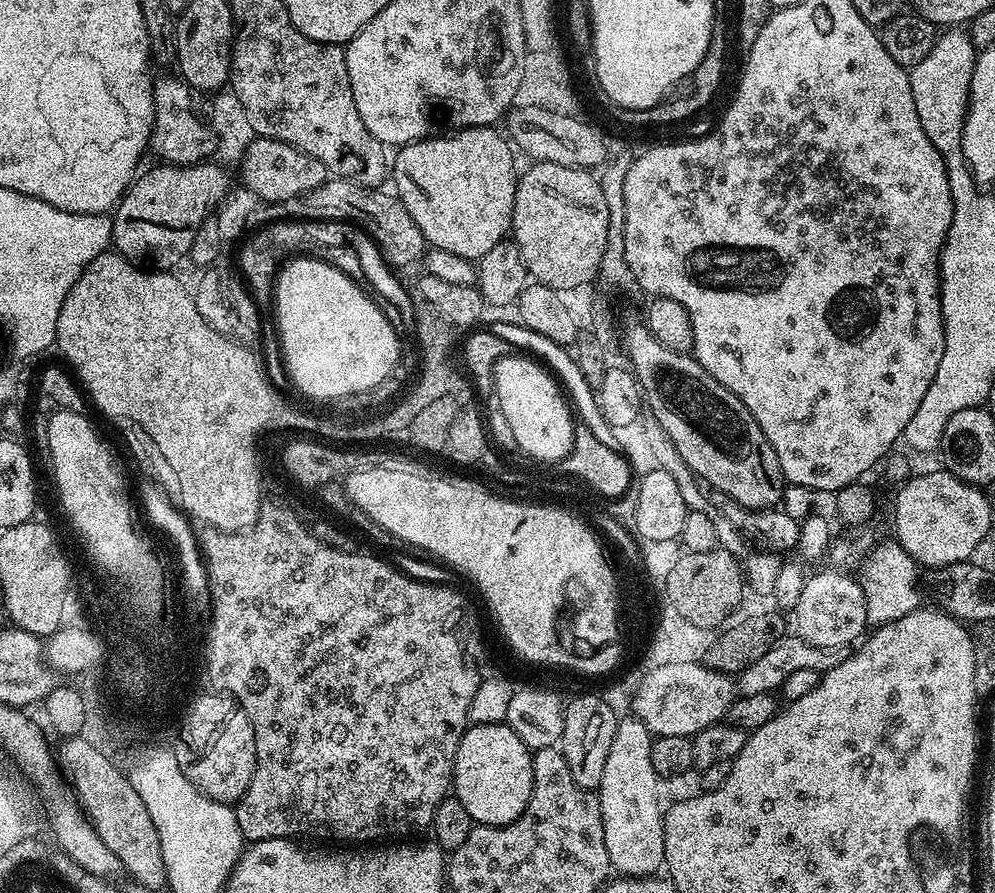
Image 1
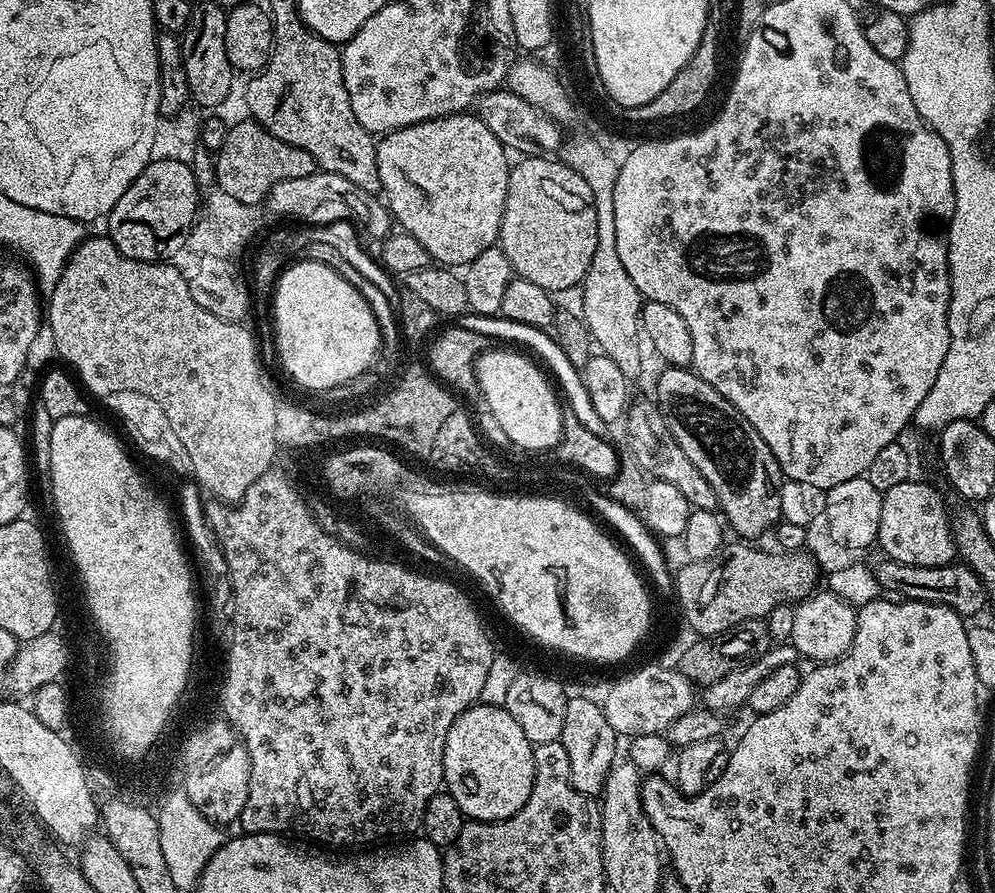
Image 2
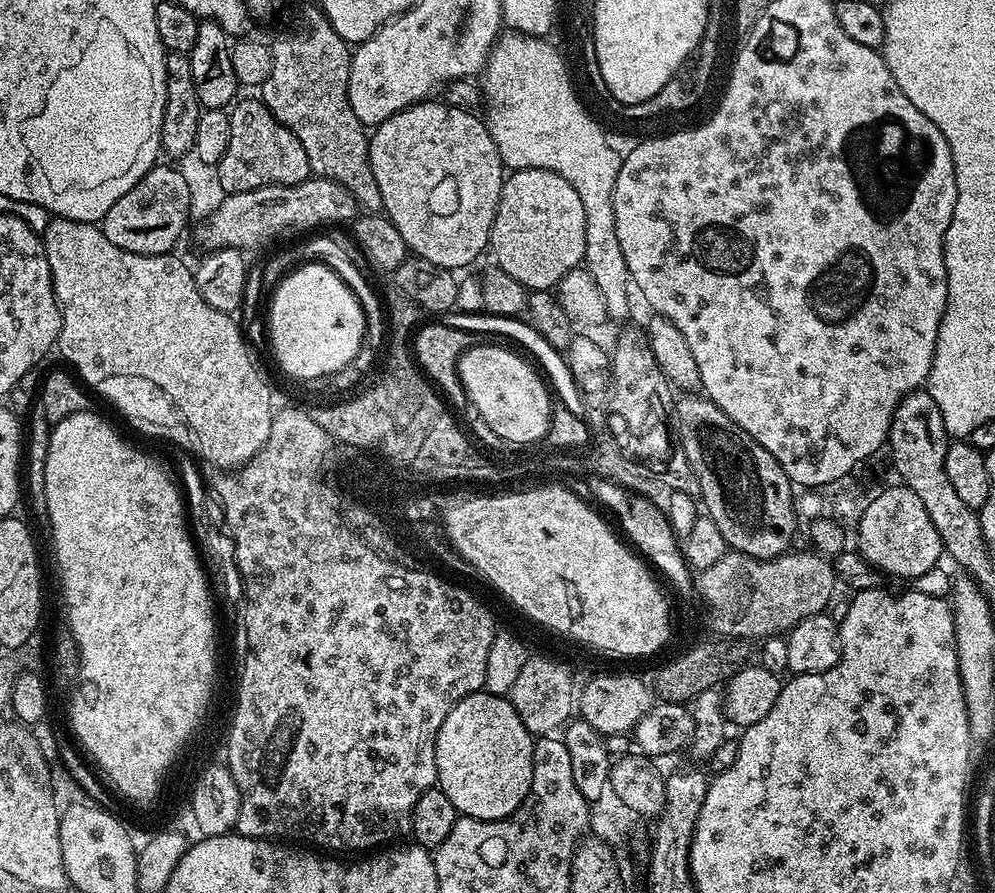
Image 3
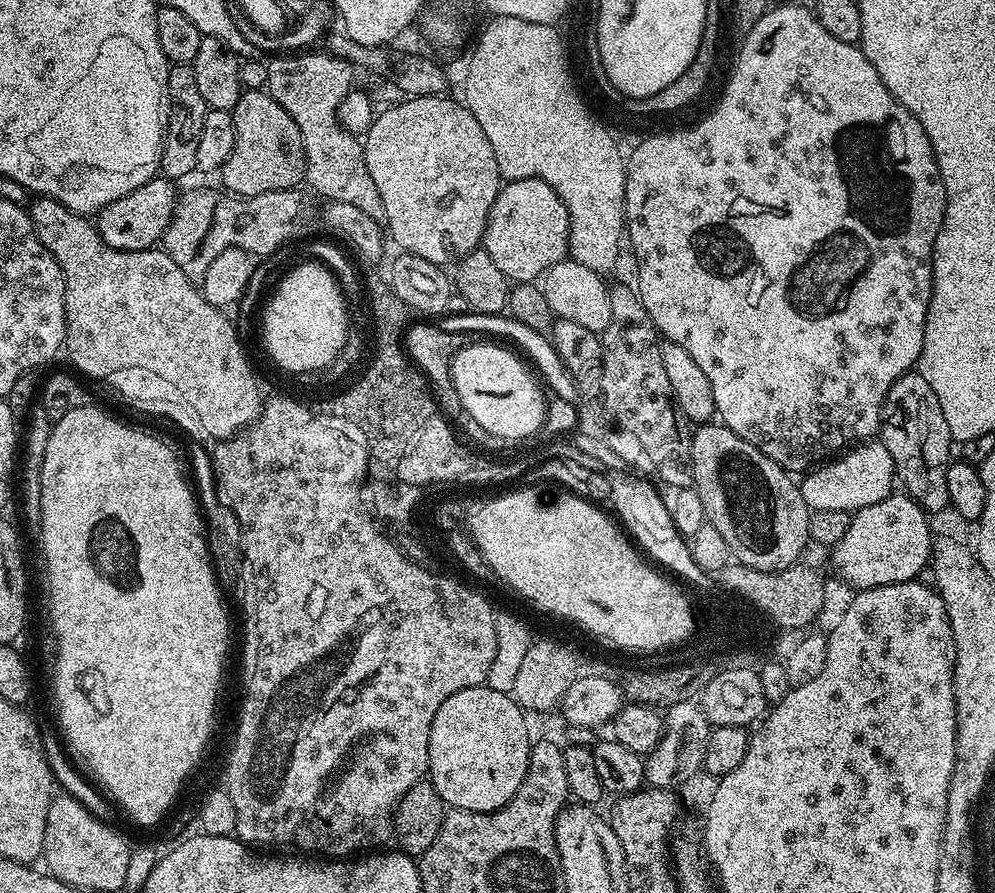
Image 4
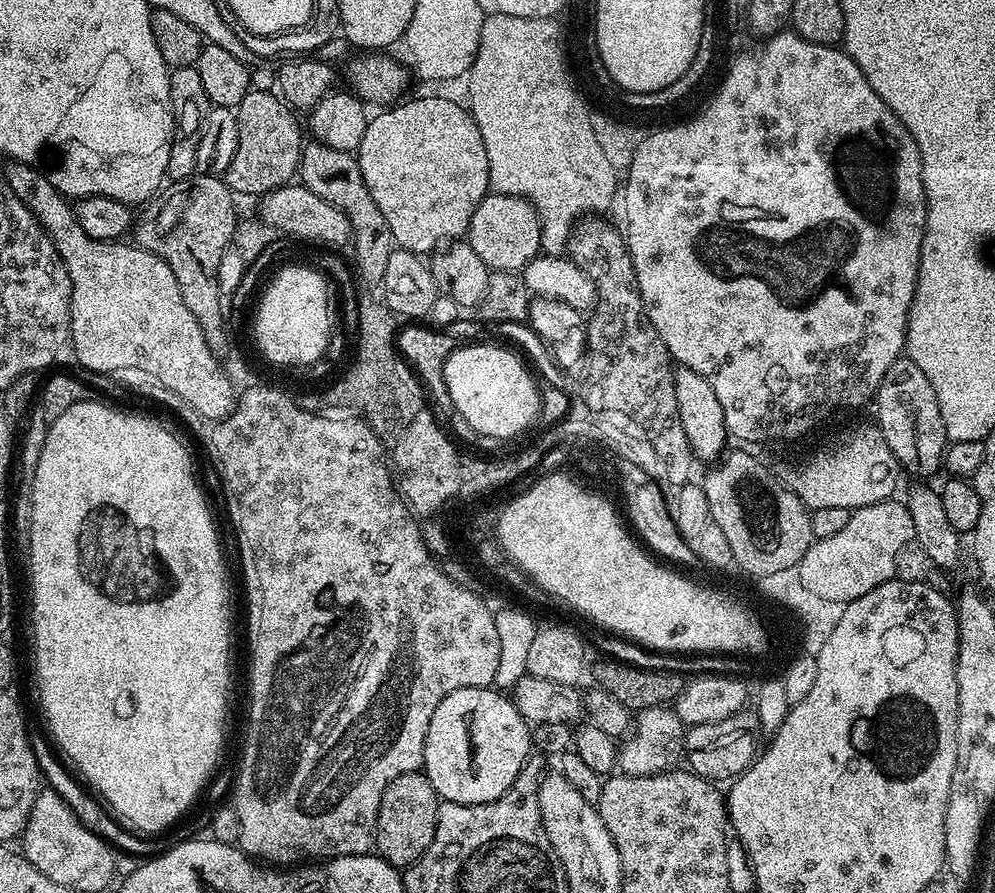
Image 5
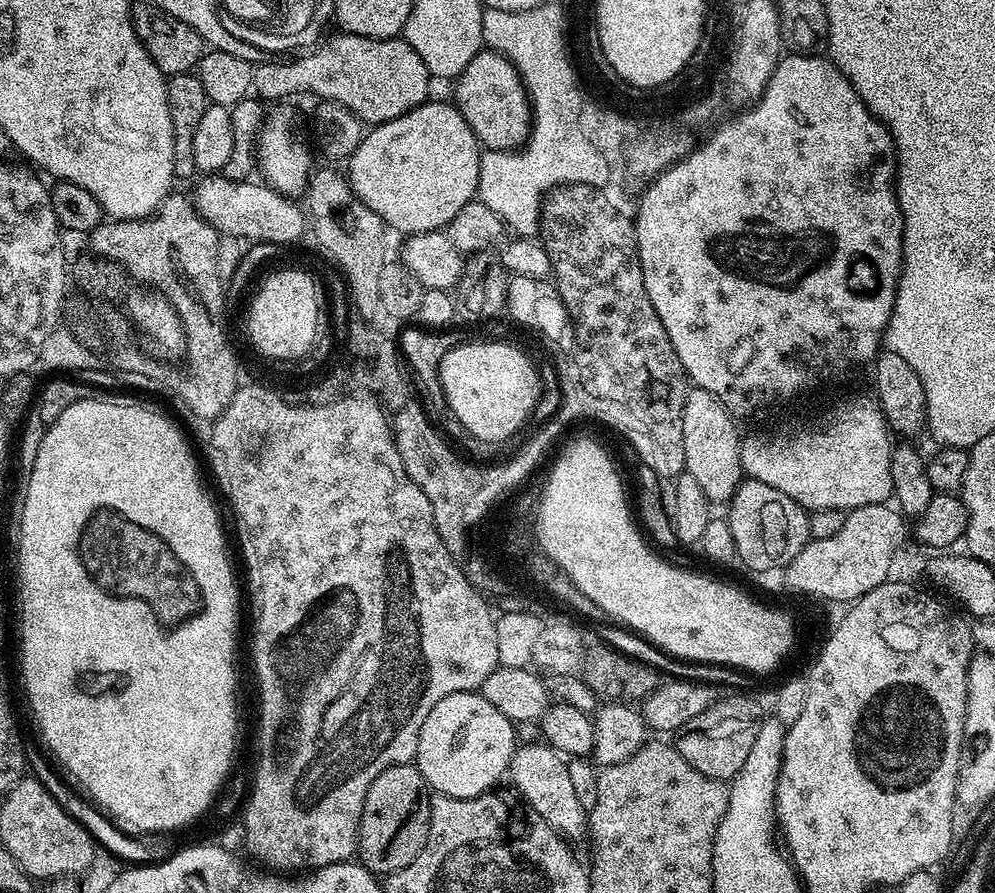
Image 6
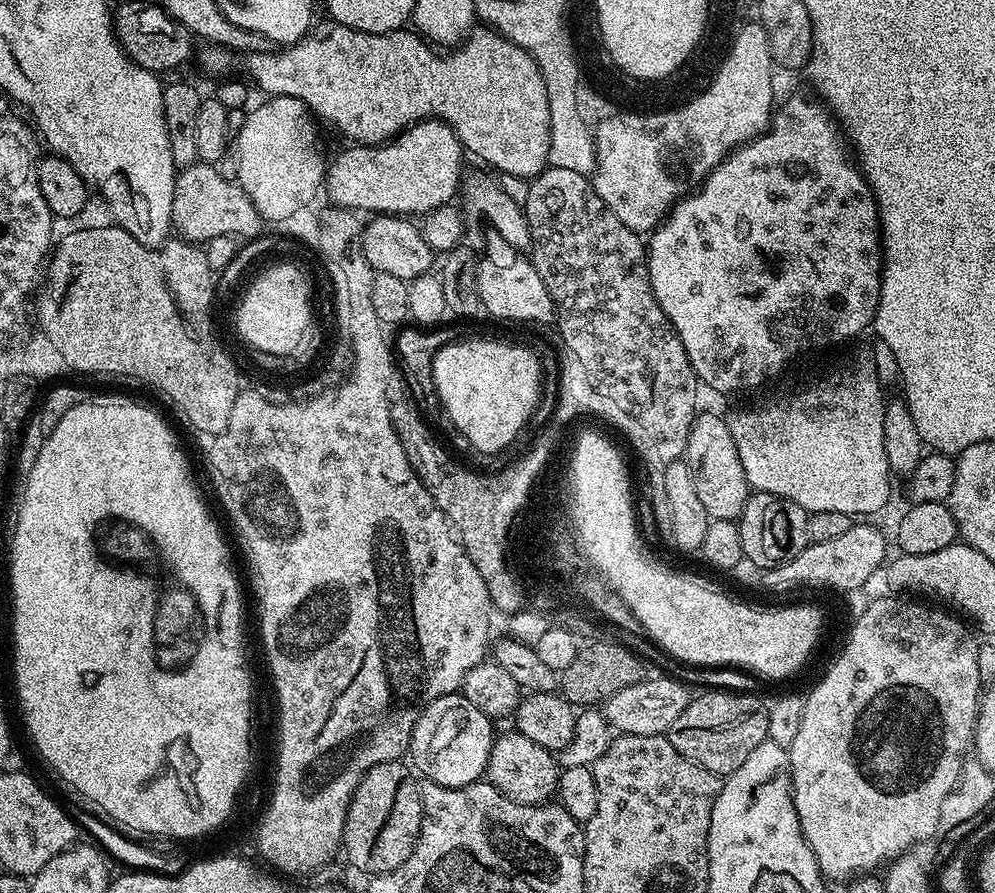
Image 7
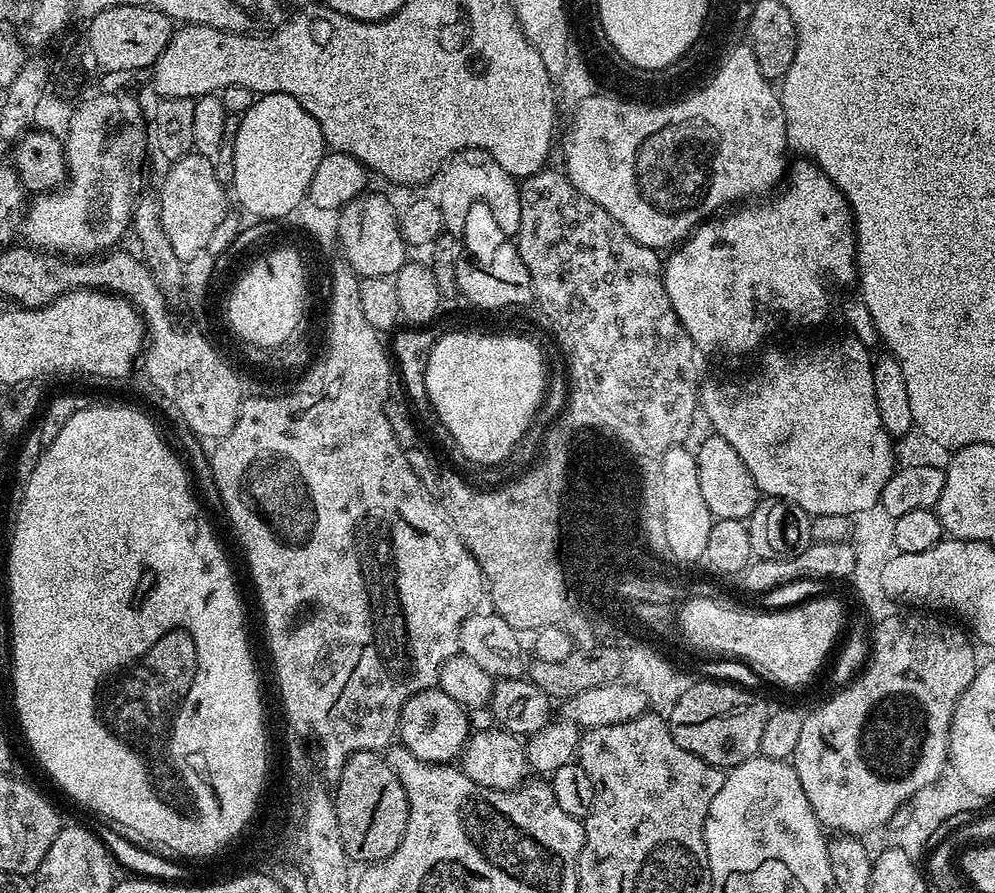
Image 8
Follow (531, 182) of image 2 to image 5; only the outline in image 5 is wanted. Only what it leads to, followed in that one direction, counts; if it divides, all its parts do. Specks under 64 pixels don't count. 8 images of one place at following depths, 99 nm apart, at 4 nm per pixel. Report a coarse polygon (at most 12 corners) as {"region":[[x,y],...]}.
{"region":[[489,191],[466,243],[490,270],[519,273],[540,251],[529,200]]}

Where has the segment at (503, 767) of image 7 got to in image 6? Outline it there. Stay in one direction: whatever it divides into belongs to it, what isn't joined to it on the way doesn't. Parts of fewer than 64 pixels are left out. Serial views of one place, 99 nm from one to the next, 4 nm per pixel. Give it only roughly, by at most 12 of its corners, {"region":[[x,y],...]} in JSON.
{"region":[[521,743],[510,780],[559,836],[589,835],[568,760]]}

